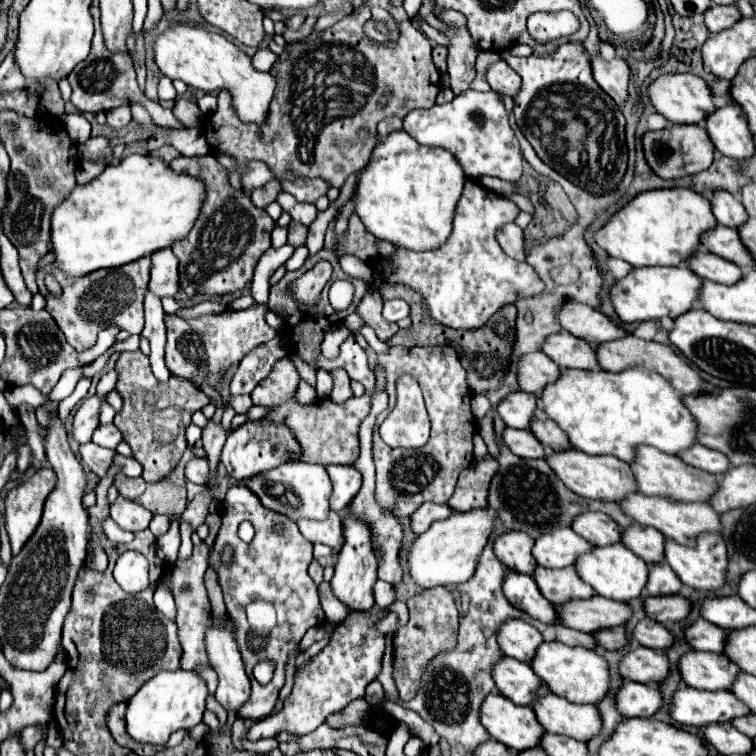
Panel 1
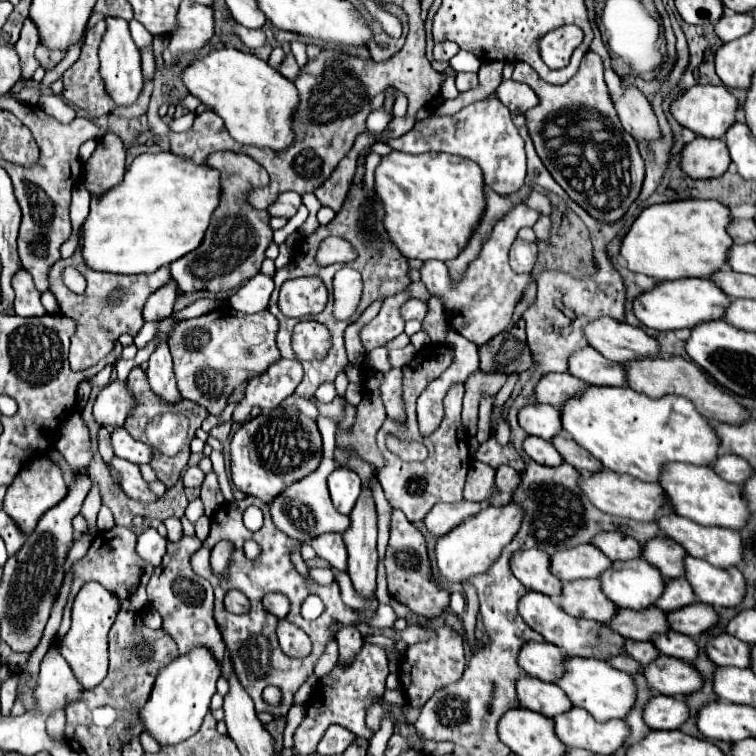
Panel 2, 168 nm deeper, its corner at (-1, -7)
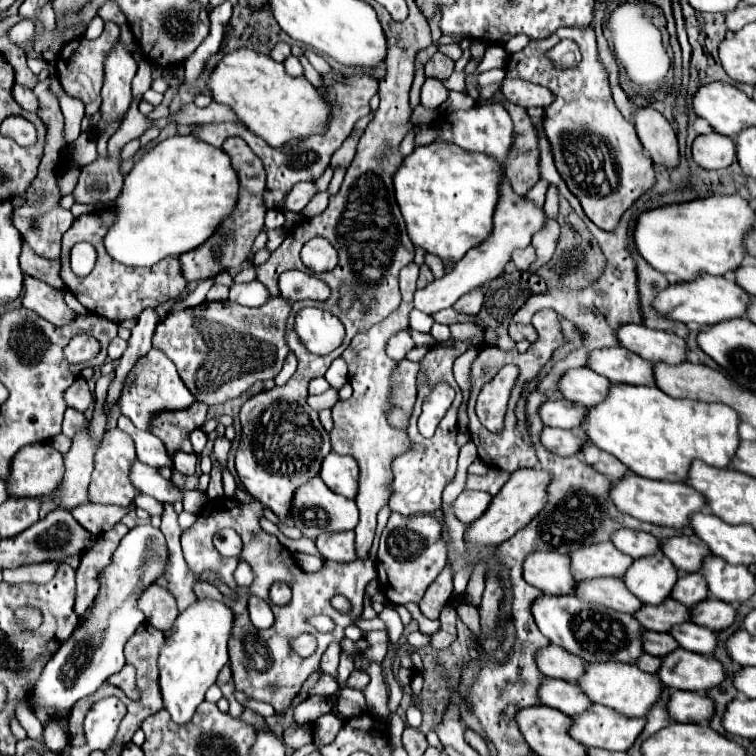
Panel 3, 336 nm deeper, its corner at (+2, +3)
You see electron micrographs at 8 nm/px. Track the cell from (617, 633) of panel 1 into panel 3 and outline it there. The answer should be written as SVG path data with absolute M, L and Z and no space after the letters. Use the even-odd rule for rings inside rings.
M645 631L643 633L643 647L645 653L655 655L655 657L665 657L667 653L675 651L679 643L669 635L669 633L655 633L655 631Z

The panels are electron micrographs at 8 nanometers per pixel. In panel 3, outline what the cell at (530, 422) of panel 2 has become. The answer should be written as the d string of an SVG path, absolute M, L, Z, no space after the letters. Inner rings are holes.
M567 399L561 401L549 401L541 407L541 419L549 427L561 427L561 429L577 429L581 427L587 409L579 403L571 403Z

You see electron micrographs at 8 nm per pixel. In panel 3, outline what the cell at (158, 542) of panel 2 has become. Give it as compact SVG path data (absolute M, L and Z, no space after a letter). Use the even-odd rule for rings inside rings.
M137 525L121 539L111 563L99 571L99 591L95 601L83 615L79 615L77 629L49 659L39 683L35 685L39 707L71 709L79 699L93 695L111 675L123 669L123 647L145 621L143 611L137 607L137 599L147 587L165 575L167 563L169 551L165 537L153 525Z

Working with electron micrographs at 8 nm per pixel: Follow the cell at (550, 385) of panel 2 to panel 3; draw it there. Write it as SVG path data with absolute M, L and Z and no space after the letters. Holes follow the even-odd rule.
M571 369L561 377L561 393L565 399L581 403L585 407L593 407L607 397L611 381L593 369Z

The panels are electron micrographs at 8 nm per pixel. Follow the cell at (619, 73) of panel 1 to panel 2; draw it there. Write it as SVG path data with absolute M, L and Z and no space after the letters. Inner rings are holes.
M634 85L624 87L622 95L614 101L614 107L620 117L622 127L636 141L648 141L648 139L660 137L656 115L652 113L648 99L642 95L642 91L638 87L634 87Z

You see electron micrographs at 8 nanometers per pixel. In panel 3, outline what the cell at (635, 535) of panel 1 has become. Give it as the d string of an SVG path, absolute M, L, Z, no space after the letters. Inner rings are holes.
M679 535L663 543L663 553L679 571L695 573L701 571L703 559L709 555L709 549L697 535Z

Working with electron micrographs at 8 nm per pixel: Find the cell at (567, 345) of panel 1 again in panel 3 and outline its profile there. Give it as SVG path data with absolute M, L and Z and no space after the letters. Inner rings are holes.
M625 347L617 349L597 349L591 353L589 367L609 377L611 383L627 383L627 385L653 385L653 363L641 359Z

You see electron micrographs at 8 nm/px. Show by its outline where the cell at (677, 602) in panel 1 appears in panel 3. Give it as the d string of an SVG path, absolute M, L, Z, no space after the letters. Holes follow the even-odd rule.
M711 597L693 607L693 623L699 623L713 631L723 631L735 623L735 613L737 609L731 603Z

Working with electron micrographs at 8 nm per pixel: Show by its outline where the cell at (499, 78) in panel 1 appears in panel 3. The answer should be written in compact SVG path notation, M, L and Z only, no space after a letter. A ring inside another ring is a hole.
M505 79L501 87L503 95L521 107L549 107L555 101L555 95L541 85L529 83L529 81L519 81L519 79Z

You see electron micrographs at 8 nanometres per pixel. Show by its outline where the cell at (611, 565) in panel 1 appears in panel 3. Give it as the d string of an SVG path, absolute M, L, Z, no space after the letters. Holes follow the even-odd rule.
M661 551L655 557L635 559L623 575L627 589L647 605L663 603L671 595L677 579L679 571Z

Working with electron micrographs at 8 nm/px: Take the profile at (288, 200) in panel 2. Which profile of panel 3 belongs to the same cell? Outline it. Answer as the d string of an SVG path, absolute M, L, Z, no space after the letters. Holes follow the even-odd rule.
M313 181L297 183L285 199L285 209L287 211L303 211L305 205L315 197L315 193L317 193L317 187L315 187Z

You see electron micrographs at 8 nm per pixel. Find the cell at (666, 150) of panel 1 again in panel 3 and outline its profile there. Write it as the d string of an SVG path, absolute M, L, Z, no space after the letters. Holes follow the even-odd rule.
M719 133L699 135L693 143L693 159L705 169L729 167L735 161L735 141Z

